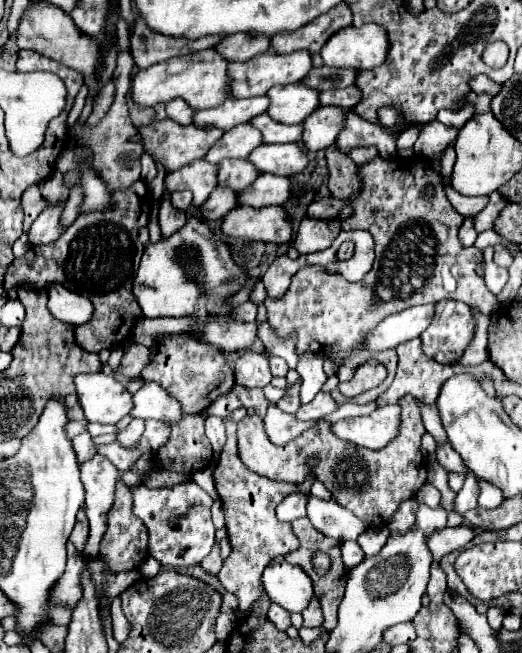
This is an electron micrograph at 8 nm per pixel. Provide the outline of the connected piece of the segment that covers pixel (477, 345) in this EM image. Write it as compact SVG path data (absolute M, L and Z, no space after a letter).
M472 308L474 312L474 320L476 320L476 334L470 342L470 348L466 348L462 360L458 364L462 366L474 366L474 364L482 364L484 360L488 360L488 326L490 326L490 318L482 316L476 308Z

